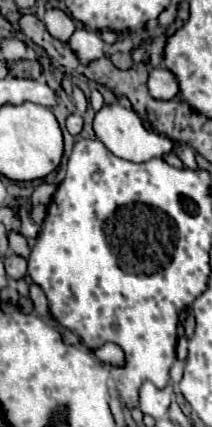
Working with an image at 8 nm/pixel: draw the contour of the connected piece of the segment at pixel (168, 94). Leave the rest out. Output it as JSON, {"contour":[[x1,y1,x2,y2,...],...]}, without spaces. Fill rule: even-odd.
{"contour":[[154,68,148,76,148,92,156,100,172,100,180,94,180,86,172,70]]}

